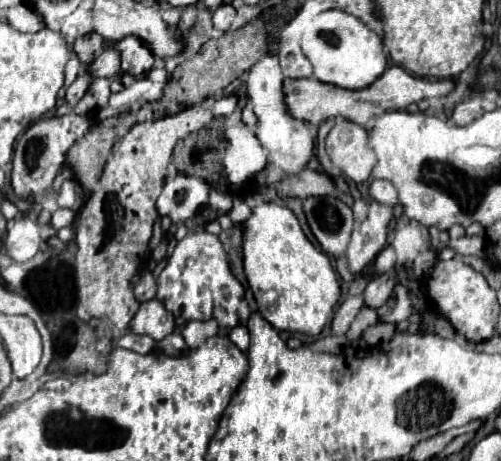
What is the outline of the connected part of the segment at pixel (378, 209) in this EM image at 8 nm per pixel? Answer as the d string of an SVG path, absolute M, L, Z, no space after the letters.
M371 202L367 218L355 228L349 248L347 248L347 260L349 268L355 276L361 276L371 268L375 256L385 248L387 244L387 228L395 220L393 210L389 206Z

